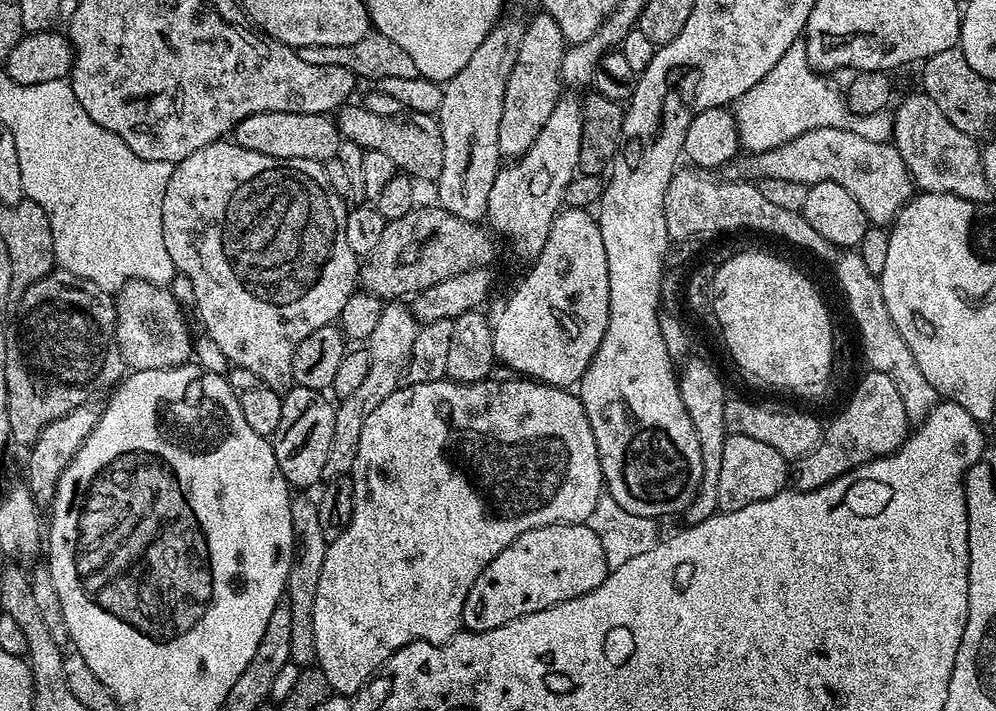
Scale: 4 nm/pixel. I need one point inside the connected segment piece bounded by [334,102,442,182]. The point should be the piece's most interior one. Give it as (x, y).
(415, 146)

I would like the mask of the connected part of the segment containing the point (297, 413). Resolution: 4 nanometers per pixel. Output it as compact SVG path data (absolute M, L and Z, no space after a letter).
M289 387L283 398L282 419L278 422L278 430L270 437L274 458L289 486L315 489L324 480L322 466L326 466L326 456L330 451L336 409L324 392L309 388Z

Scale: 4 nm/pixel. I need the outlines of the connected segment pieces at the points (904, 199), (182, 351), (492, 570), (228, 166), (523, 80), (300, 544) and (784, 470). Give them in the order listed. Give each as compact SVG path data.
M819 128L810 130L789 144L774 146L765 152L755 154L740 154L731 163L725 163L722 168L725 180L743 181L751 178L759 182L766 178L786 178L799 184L814 185L823 180L838 182L862 206L869 225L888 226L895 220L905 204L914 196L914 185L908 168L902 162L902 154L898 154L895 143L870 142L870 138L862 138L862 134L854 134L849 128Z
M131 280L115 293L114 343L129 369L162 370L189 363L192 357L192 336L184 321L184 312L176 296L167 287L145 280Z
M547 524L526 530L470 586L462 610L462 624L467 631L494 630L514 618L546 610L558 602L585 596L590 590L602 586L610 569L598 534L583 524Z
M223 139L202 146L202 150L194 150L194 154L174 165L170 182L166 182L166 198L162 198L162 238L166 238L166 254L170 254L170 262L174 262L177 273L188 279L192 296L196 299L196 312L209 338L229 360L229 365L252 371L261 385L269 388L284 390L293 383L292 359L298 342L302 342L306 334L314 334L314 330L333 323L339 317L342 306L346 306L346 298L350 298L358 288L358 257L346 243L347 217L345 197L332 190L324 165L318 160L270 158L270 154L254 154L254 150L246 150L235 142Z
M537 11L533 20L524 25L524 33L518 46L518 58L510 70L510 82L506 82L506 94L502 102L502 118L498 122L498 146L501 157L519 158L534 146L534 138L542 134L546 118L562 98L562 58L566 51L566 41L558 22L550 18L546 11Z
M292 501L292 534L294 537L294 552L286 602L290 606L290 654L291 663L296 666L312 666L316 664L316 647L314 646L314 598L318 590L318 578L322 578L322 562L326 558L329 541L322 534L322 526L318 522L318 510L313 501Z
M730 434L726 446L722 446L722 470L718 470L717 509L722 512L742 510L750 502L762 502L785 491L790 480L790 464L774 446L758 442L758 438L746 438L746 434Z

